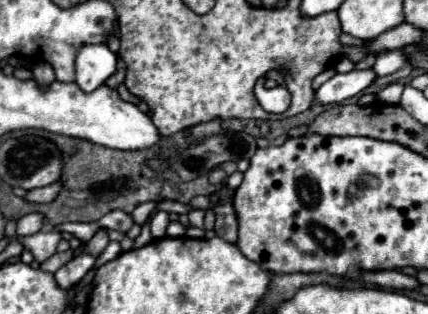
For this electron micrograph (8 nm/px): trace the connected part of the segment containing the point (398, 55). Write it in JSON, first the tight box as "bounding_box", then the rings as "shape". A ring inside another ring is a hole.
{"bounding_box":[371,48,409,78],"shape":[[[397,48],[397,50],[389,50],[385,54],[379,54],[371,70],[381,78],[381,76],[399,72],[401,68],[405,68],[407,62],[409,62],[409,54],[405,52],[405,48]]]}

